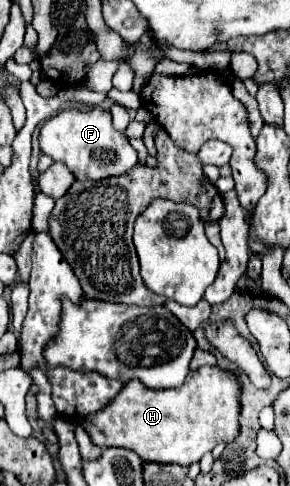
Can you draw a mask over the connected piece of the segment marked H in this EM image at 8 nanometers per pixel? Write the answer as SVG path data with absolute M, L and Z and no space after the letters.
M201 366L195 372L187 374L187 380L181 388L173 390L151 390L139 380L131 380L123 386L123 390L115 396L111 404L103 410L85 416L79 424L89 432L91 440L101 448L121 446L137 452L145 462L155 464L181 464L191 466L203 458L203 454L211 452L217 444L231 444L237 438L241 418L241 382L237 382L237 374L223 370L219 366Z

